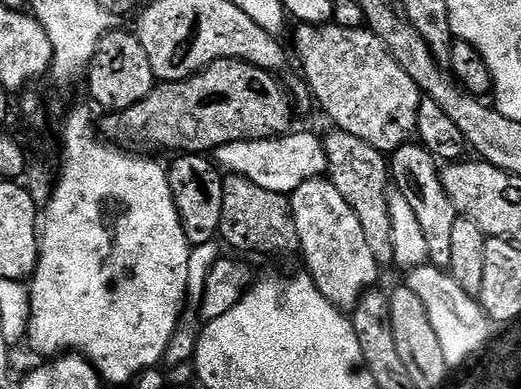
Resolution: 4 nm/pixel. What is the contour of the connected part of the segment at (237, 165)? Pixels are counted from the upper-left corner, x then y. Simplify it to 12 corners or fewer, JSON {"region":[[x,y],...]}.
{"region":[[311,131],[213,152],[224,172],[290,196],[326,176]]}

